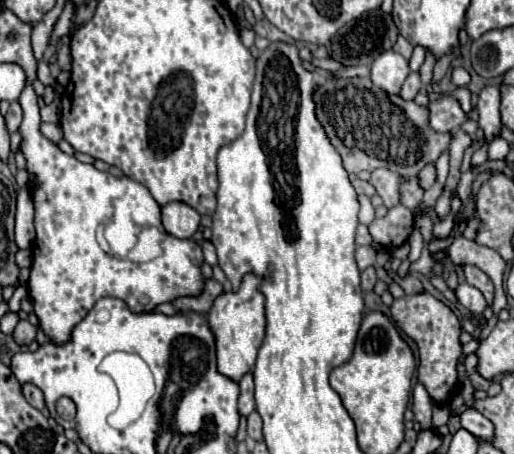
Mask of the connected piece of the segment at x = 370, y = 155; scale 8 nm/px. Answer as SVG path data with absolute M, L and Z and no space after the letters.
M369 78L321 80L315 92L315 104L317 118L341 154L347 172L373 172L375 168L383 166L409 176L409 182L401 186L401 204L415 212L423 198L423 190L417 184L417 172L427 162L435 162L451 142L451 134L435 134L427 126L427 108L401 100L399 96L387 96Z

